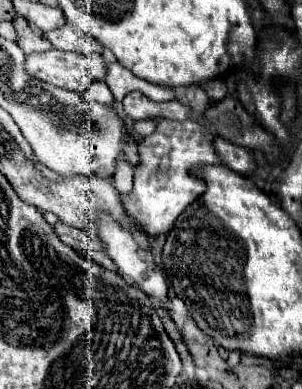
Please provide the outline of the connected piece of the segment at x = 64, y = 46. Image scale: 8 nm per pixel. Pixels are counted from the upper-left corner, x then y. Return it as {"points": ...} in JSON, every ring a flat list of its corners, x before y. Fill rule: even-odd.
{"points":[[65,23,63,27,49,31,47,39,51,41,51,45,55,49,61,49,61,51,79,51,79,53,85,53,85,55,103,53,103,47,97,39,93,39,91,35,77,33,71,23]]}

